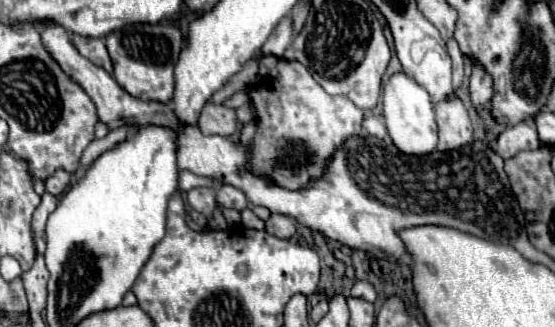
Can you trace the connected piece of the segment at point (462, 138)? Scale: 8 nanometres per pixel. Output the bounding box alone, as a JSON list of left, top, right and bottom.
[435,97,473,151]

